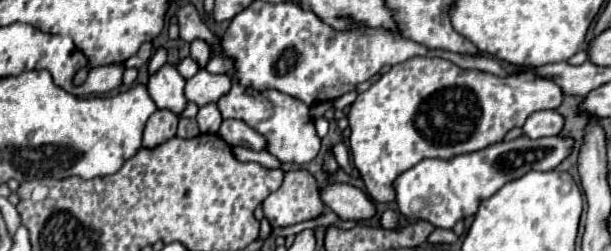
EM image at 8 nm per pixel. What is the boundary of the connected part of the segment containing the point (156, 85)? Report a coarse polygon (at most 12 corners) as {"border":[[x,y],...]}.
{"border":[[165,63],[151,73],[149,95],[177,115],[187,105],[185,79]]}

